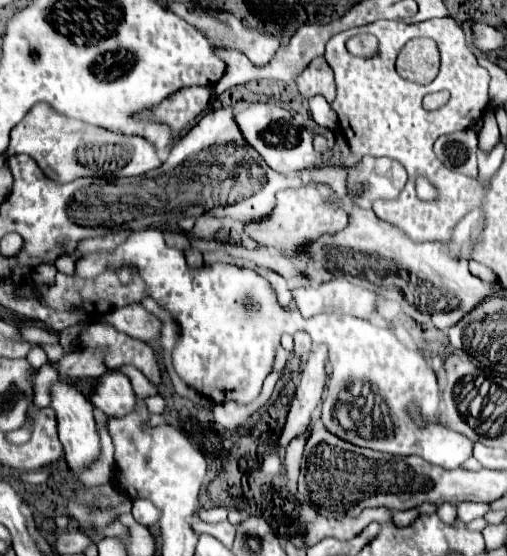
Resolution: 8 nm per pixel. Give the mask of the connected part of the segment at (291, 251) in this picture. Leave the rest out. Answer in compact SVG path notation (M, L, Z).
M305 185L299 189L287 189L277 193L277 203L271 215L263 217L263 221L247 223L245 235L267 249L275 249L283 257L297 259L307 265L313 259L305 251L305 245L315 243L323 235L337 235L347 227L347 221L349 217L343 209L339 209L339 205L331 205L329 201L325 201L325 197L319 193L315 185Z

